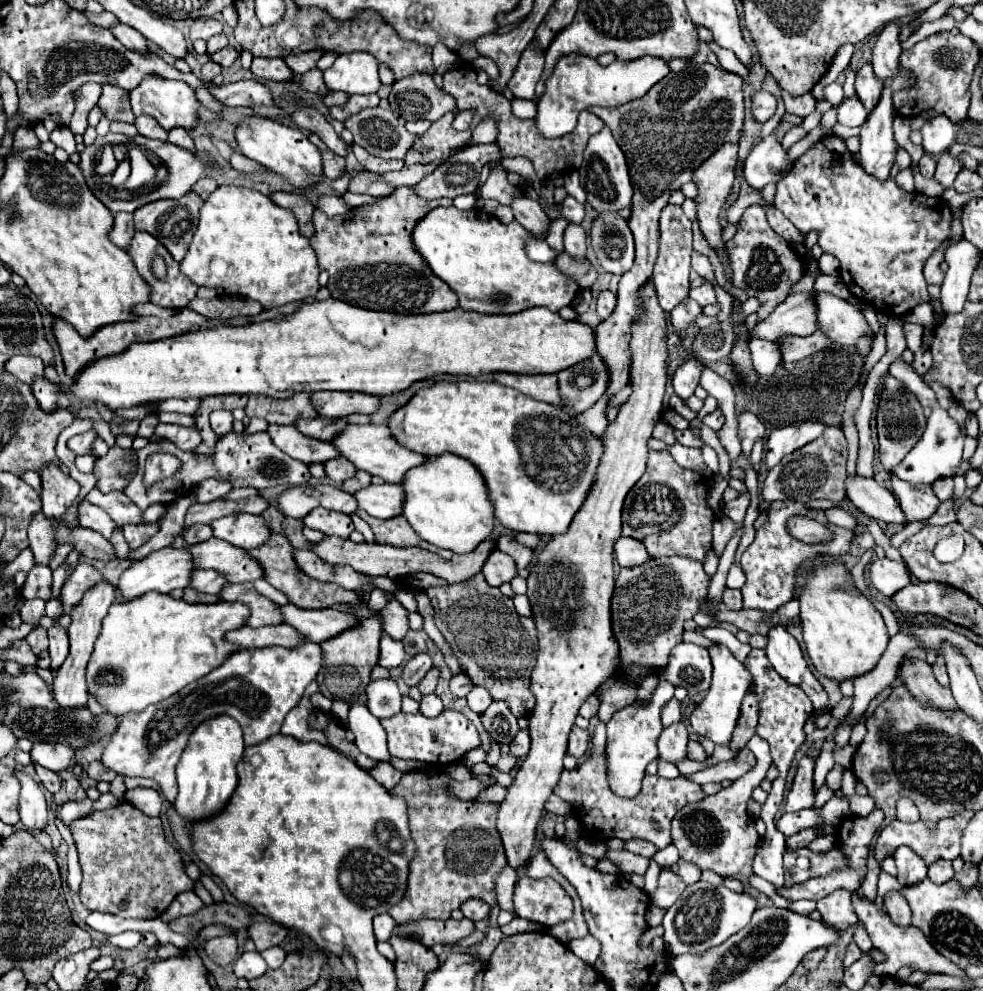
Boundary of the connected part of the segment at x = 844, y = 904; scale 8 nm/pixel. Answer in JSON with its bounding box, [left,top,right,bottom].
[817,890,857,930]

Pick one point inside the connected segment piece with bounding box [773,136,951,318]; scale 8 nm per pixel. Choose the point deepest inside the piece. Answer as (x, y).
(882, 235)

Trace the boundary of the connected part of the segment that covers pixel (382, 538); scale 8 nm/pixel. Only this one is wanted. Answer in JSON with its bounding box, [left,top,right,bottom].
[357,510,453,558]

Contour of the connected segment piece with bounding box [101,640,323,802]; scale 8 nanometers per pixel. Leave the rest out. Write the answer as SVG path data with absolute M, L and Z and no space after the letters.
M301 642L297 648L255 648L237 650L225 658L225 662L213 668L203 678L191 682L181 692L167 700L147 706L143 712L125 714L119 724L119 732L113 734L105 746L101 762L125 776L145 776L159 782L161 792L169 802L177 796L175 766L187 746L191 732L213 716L231 716L243 728L245 746L255 746L277 734L287 712L295 708L307 688L323 666L321 644Z

